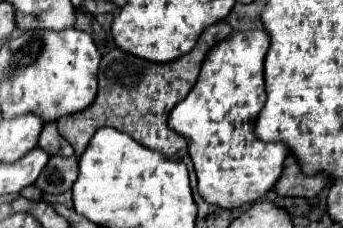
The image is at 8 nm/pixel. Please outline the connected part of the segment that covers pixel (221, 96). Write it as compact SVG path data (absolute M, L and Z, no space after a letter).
M266 30L234 32L212 48L196 86L172 110L170 128L184 136L192 158L200 196L220 208L240 208L264 196L280 178L288 148L266 144L254 136L254 122L266 102L264 56L270 48Z

